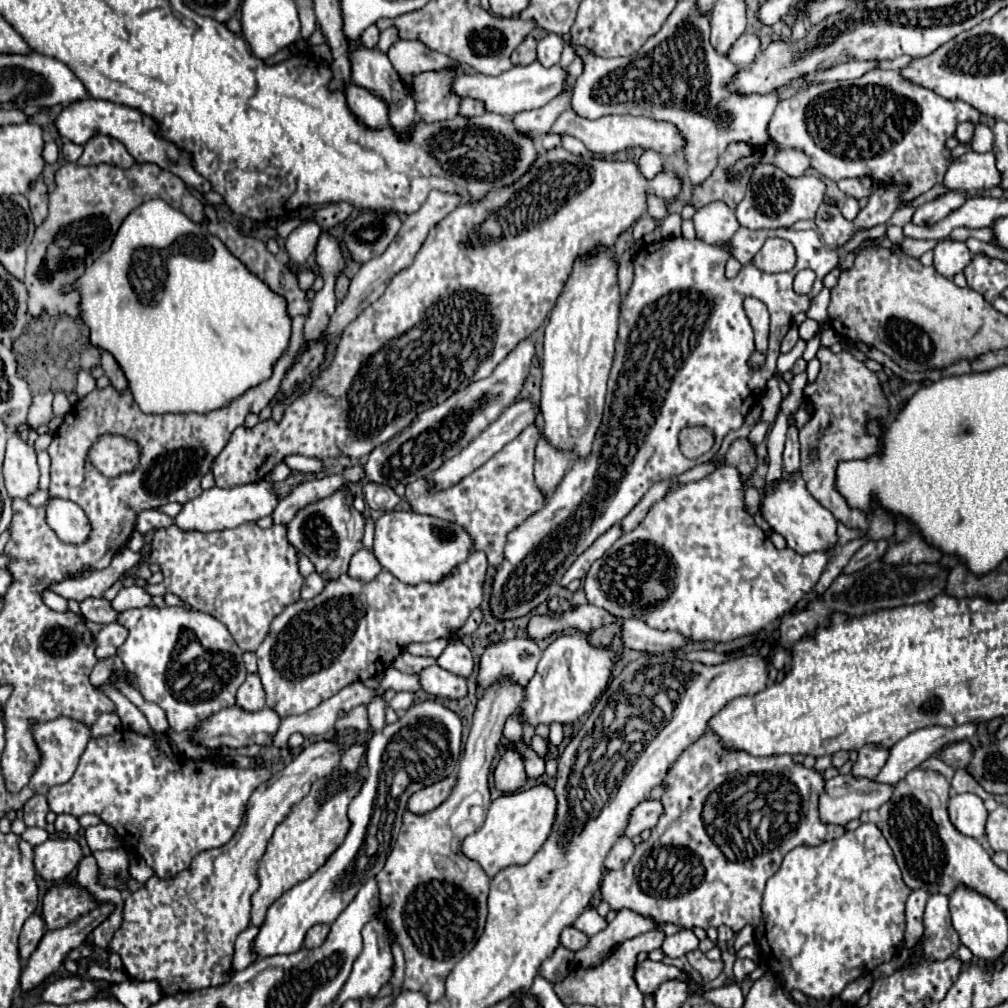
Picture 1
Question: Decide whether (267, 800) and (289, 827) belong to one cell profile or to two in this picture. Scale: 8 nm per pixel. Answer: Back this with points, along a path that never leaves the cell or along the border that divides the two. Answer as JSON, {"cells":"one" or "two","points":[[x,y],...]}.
{"cells":"two","points":[[262,856],[266,851],[270,838],[274,835],[276,826],[288,816],[293,805],[300,802],[304,796],[307,796],[310,790]]}

